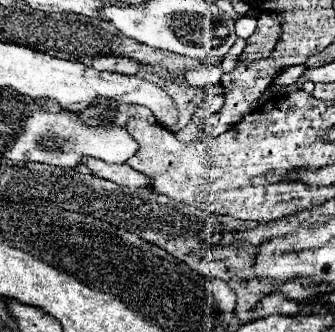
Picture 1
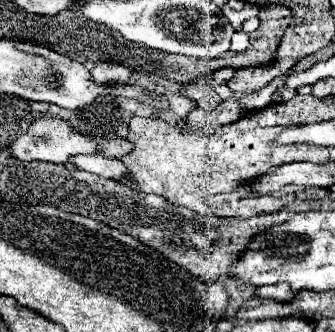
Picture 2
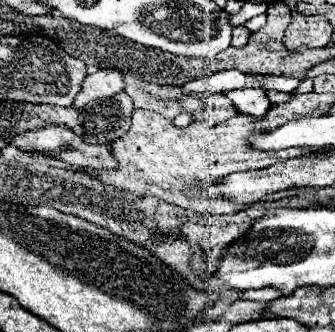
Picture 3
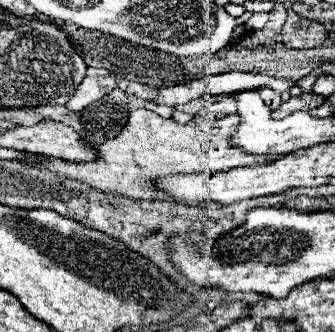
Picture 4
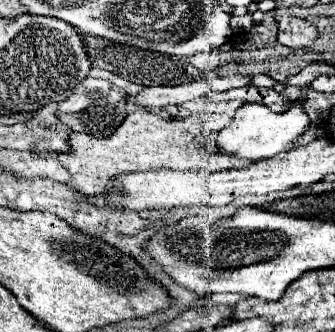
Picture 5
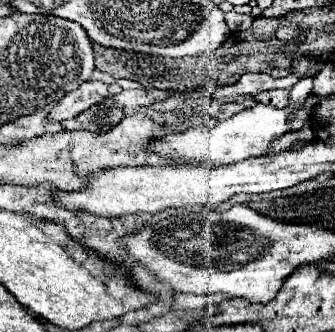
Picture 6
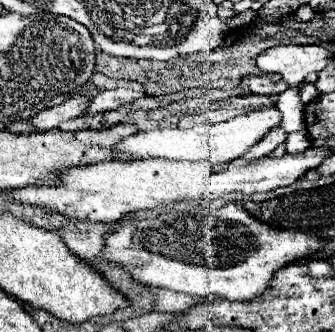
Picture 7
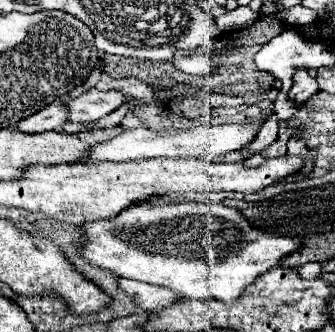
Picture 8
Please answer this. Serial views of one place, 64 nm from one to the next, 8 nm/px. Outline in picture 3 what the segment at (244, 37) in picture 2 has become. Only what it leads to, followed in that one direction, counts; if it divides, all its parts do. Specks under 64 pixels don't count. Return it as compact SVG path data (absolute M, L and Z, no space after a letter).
M238 26L233 28L231 45L234 47L245 46L251 32L245 26Z

